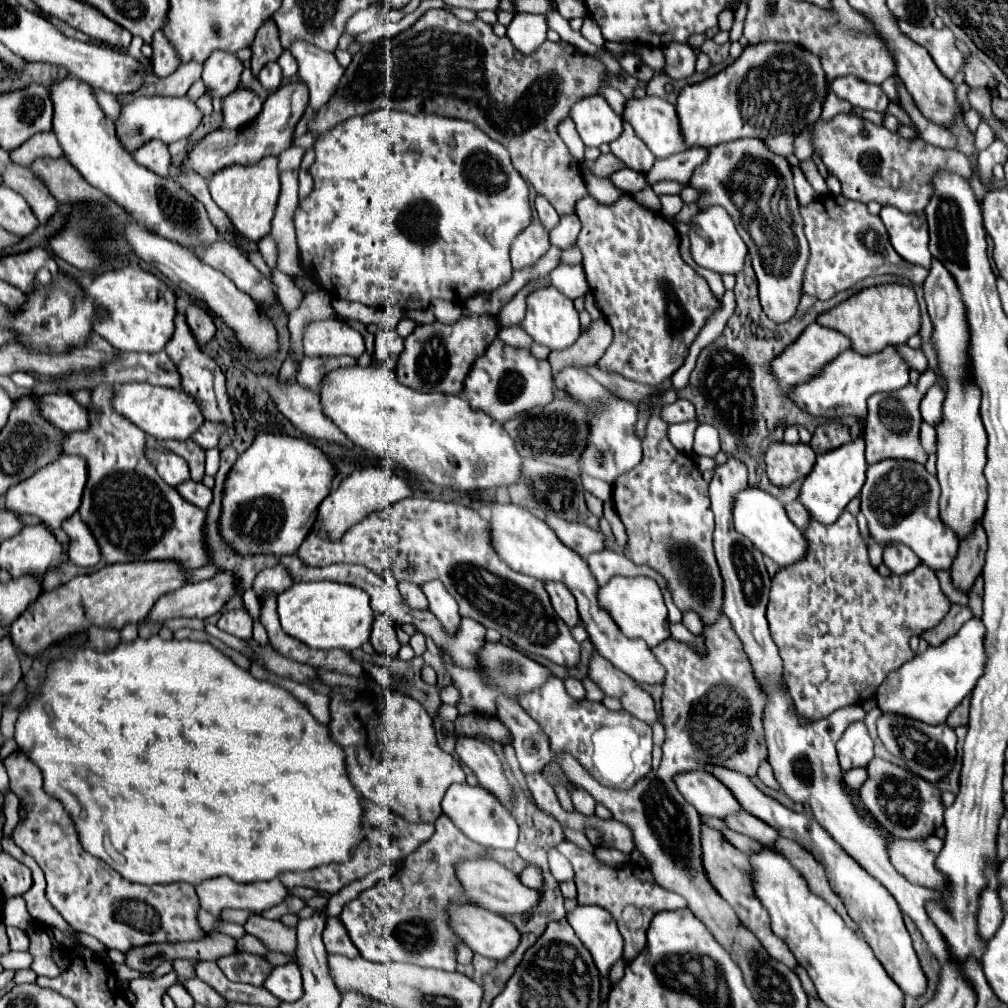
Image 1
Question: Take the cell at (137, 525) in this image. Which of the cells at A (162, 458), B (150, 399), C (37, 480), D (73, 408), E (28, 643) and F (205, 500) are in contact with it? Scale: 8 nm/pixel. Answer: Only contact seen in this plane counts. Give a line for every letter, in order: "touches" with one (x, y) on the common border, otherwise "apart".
A: touches (157, 471)
B: touches (122, 415)
C: touches (87, 476)
D: touches (83, 431)
E: touches (152, 559)
F: touches (189, 501)

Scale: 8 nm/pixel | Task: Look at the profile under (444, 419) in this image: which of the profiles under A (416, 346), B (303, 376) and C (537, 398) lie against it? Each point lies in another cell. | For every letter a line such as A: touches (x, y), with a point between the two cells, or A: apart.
A: touches (422, 391)
B: touches (331, 370)
C: touches (481, 410)

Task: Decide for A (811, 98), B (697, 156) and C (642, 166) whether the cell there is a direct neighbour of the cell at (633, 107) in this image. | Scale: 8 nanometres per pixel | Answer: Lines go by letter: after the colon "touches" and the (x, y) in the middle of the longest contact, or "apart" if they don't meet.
A: touches (680, 126)
B: touches (673, 154)
C: touches (640, 137)

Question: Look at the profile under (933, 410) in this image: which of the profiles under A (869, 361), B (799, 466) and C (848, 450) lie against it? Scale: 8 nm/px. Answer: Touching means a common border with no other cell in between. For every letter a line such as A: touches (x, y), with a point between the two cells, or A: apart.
A: apart
B: apart
C: apart

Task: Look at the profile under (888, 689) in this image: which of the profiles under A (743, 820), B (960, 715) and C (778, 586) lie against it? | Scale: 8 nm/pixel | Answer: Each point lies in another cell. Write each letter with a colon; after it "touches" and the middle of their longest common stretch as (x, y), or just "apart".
A: apart
B: touches (956, 707)
C: touches (891, 672)

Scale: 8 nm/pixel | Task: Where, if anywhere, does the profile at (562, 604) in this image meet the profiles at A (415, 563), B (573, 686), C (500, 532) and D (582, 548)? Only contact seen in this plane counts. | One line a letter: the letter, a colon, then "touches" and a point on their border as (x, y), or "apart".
A: touches (554, 609)
B: apart
C: touches (571, 593)
D: apart

